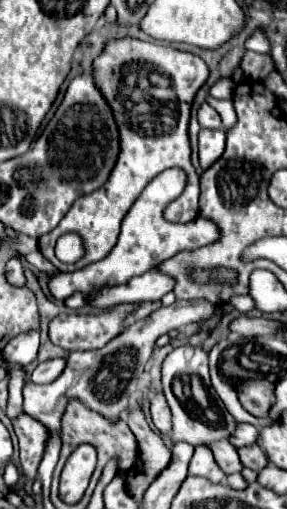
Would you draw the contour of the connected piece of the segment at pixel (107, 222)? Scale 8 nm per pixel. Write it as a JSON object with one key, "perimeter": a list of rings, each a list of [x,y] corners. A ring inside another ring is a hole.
{"perimeter":[[[130,36],[106,42],[102,54],[94,60],[92,80],[100,90],[102,98],[108,102],[112,116],[120,134],[118,160],[110,172],[108,182],[88,196],[80,196],[60,224],[44,234],[40,242],[40,252],[58,270],[80,270],[102,258],[106,258],[116,246],[120,234],[120,222],[130,210],[132,202],[138,200],[142,190],[152,178],[168,168],[182,168],[186,172],[184,192],[164,208],[164,218],[168,222],[188,222],[198,216],[198,174],[190,162],[190,140],[188,140],[188,120],[190,104],[198,88],[206,82],[208,68],[204,60],[190,52],[180,52],[172,46],[150,44],[134,40]],[[74,232],[82,238],[84,256],[76,264],[64,264],[54,258],[54,244],[62,234]]]}

